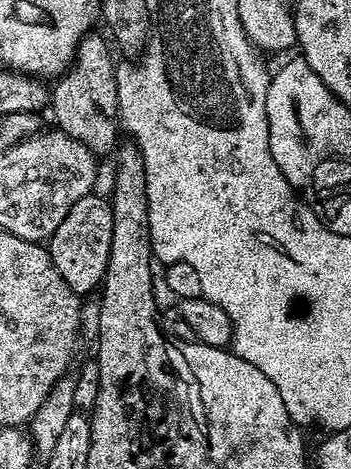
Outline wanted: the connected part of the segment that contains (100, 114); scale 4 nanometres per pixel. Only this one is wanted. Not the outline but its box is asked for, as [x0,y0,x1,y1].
[51,32,119,156]

